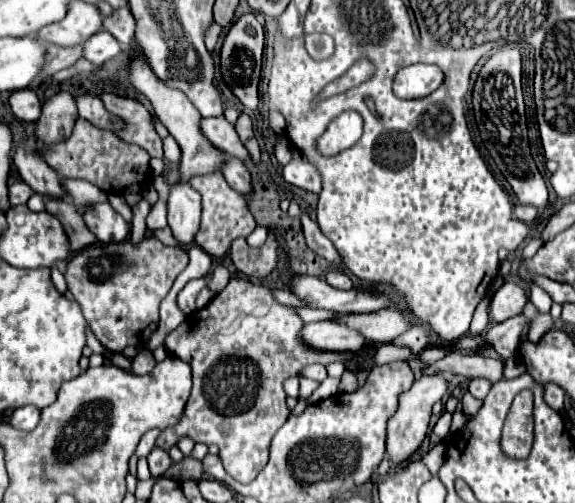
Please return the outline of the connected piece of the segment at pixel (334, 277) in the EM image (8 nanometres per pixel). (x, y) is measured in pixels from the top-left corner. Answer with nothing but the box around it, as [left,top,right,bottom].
[326,271,352,289]

